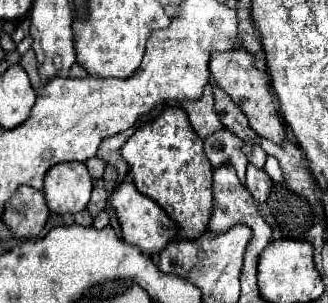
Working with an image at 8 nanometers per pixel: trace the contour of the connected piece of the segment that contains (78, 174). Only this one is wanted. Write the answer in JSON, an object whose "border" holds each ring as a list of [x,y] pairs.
{"border":[[[61,162],[45,174],[45,202],[55,214],[81,212],[91,196],[91,176],[83,162]]]}

